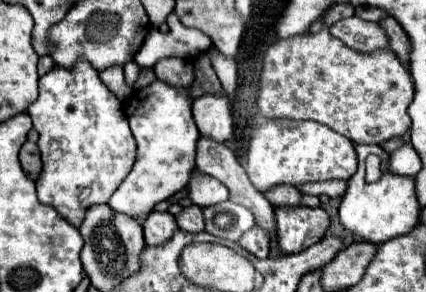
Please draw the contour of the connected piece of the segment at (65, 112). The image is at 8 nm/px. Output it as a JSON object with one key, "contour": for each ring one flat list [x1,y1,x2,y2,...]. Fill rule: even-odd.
{"contour":[[78,60,72,68,54,66,50,74,40,78,40,96,28,106,28,114,40,134,38,146,44,162,44,170,36,180,38,200,56,208,64,220,68,220,74,228,80,228,86,210,94,204,106,204,134,166,136,140,130,132,128,118,124,116,122,102,104,86,96,68,92,68,88,60]]}

